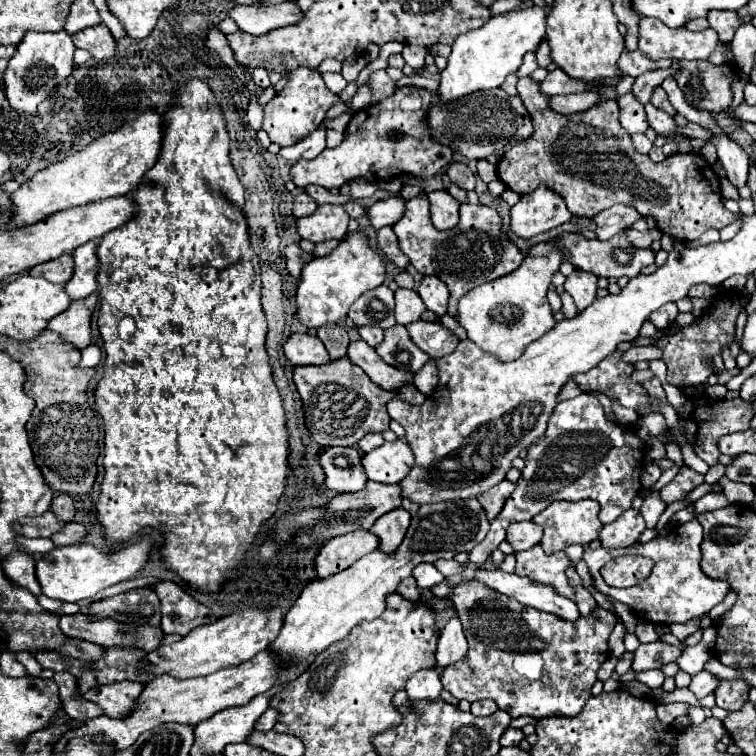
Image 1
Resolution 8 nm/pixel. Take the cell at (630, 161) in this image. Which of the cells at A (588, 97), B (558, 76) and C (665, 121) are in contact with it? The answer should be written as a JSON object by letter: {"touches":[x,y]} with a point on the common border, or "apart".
{"A":{"touches":[558,111]},"B":{"touches":[544,91]},"C":"apart"}

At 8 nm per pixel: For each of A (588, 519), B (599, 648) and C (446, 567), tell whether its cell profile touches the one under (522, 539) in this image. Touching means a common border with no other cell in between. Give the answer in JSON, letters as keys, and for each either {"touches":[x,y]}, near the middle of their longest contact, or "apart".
{"A":{"touches":[542,530]},"B":"apart","C":"apart"}

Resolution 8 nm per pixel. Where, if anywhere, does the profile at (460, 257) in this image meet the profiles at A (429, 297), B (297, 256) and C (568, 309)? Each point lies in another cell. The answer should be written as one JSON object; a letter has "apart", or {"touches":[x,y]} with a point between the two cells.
{"A":{"touches":[445,285]},"B":"apart","C":"apart"}

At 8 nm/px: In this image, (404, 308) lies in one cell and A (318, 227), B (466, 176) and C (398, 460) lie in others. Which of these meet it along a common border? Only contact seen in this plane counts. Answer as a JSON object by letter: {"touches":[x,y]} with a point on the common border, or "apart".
{"A":"apart","B":"apart","C":"apart"}

